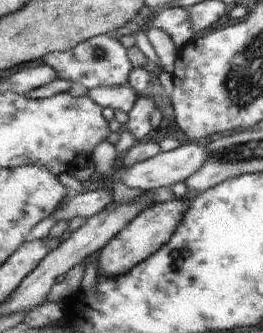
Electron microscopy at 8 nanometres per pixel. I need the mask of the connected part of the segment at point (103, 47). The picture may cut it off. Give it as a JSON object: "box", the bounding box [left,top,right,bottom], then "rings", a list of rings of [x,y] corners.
{"box":[43,35,133,89],"rings":[[[97,35],[79,43],[72,50],[61,52],[50,52],[46,54],[43,63],[55,69],[58,79],[67,79],[68,81],[78,82],[85,85],[88,89],[99,88],[104,86],[121,86],[129,81],[129,75],[133,73],[132,61],[128,56],[128,49],[118,40],[116,35]]]}

